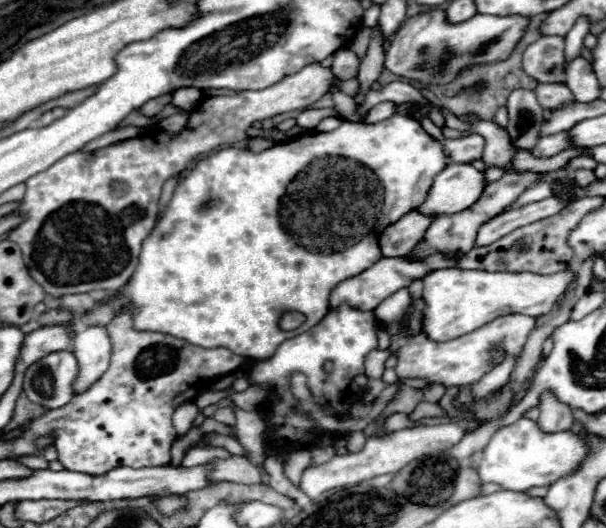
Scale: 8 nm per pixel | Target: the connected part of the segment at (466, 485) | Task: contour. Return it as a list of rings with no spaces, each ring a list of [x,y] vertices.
[[[465,466],[465,468],[459,468],[457,472],[457,480],[455,480],[455,488],[453,488],[453,494],[449,498],[447,504],[457,504],[457,502],[463,502],[463,500],[469,500],[469,498],[475,498],[481,494],[481,480],[479,480],[479,474],[473,466]]]

